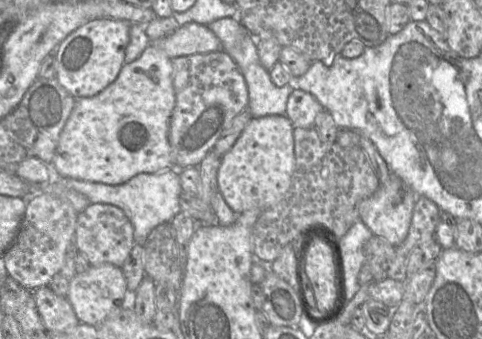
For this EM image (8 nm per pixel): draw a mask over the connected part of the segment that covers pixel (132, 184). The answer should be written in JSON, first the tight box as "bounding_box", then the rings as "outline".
{"bounding_box":[44,169,182,246],"outline":[[[53,169],[53,180],[44,185],[63,185],[86,196],[91,204],[110,204],[120,208],[133,225],[135,243],[142,246],[155,227],[171,222],[181,211],[179,197],[182,188],[180,171],[177,169],[164,169],[156,173],[139,173],[120,185],[108,185],[62,177]]]}

